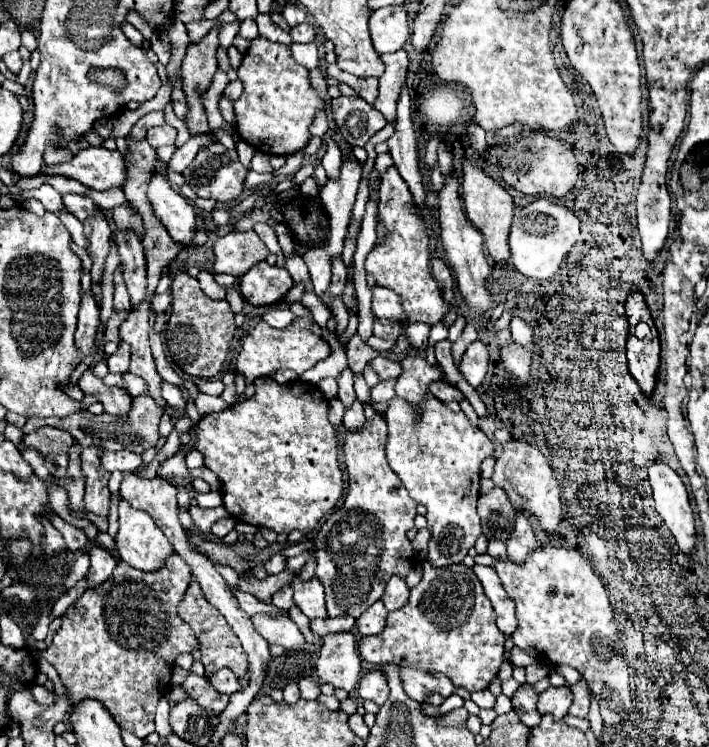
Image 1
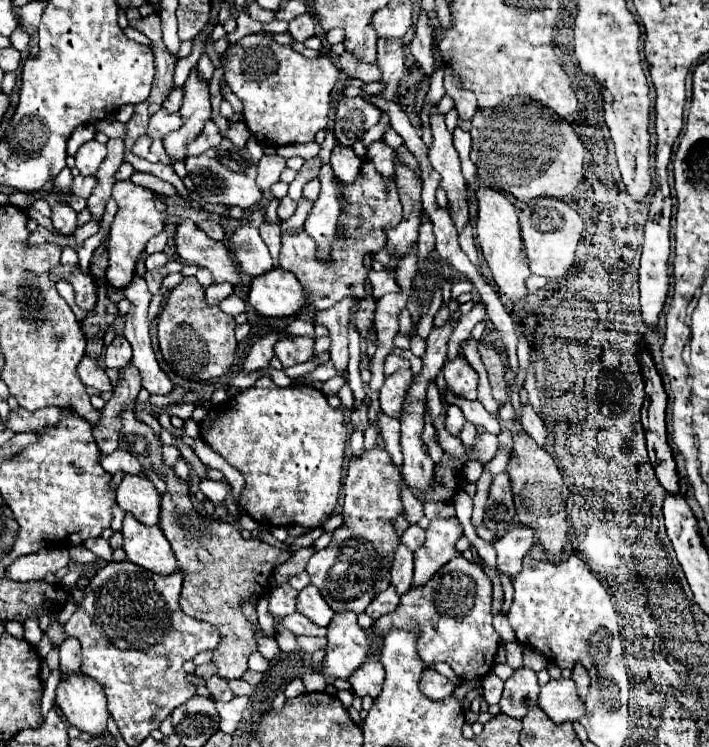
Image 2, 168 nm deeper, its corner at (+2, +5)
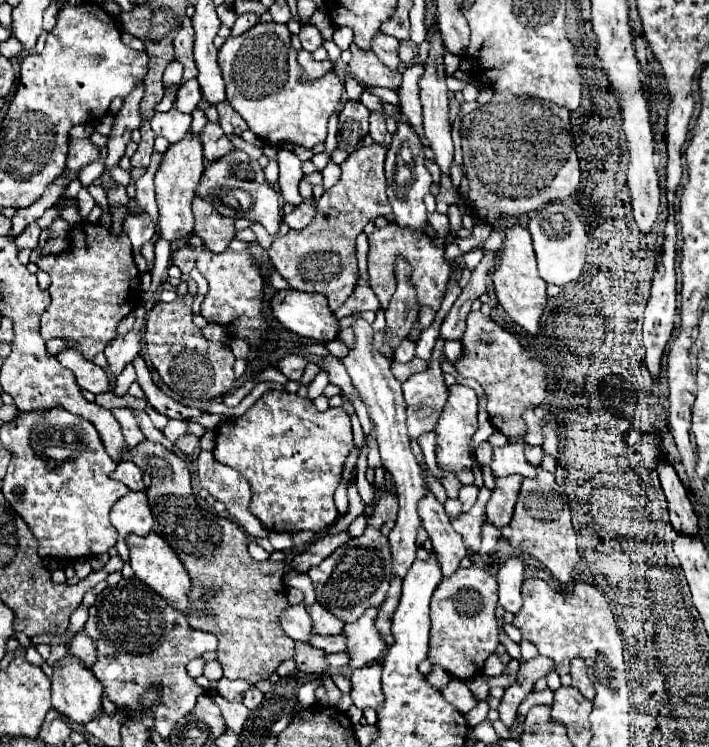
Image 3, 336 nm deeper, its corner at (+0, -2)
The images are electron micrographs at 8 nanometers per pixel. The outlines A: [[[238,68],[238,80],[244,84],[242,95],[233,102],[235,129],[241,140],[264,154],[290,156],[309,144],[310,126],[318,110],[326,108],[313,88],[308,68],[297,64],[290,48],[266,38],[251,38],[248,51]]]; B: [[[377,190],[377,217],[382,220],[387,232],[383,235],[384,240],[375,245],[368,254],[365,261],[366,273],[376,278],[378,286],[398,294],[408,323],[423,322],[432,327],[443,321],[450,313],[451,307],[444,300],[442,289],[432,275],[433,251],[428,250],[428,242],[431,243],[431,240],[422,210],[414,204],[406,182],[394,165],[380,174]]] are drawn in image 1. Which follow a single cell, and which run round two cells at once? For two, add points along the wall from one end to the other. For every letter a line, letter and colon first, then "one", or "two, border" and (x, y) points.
A: one
B: one

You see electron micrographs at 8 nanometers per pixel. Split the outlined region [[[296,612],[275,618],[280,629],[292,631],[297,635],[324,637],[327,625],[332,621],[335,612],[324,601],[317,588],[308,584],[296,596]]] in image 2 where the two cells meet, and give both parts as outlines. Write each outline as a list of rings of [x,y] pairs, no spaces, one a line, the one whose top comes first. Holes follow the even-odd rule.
[[[312,584],[306,585],[304,589],[299,591],[296,596],[295,606],[296,612],[302,613],[318,626],[327,627],[335,615],[335,612]]]
[[[300,612],[285,615],[284,618],[274,617],[273,620],[277,622],[280,629],[292,631],[292,633],[297,635],[316,637],[324,637],[327,635],[327,627],[318,626],[315,623],[312,623],[308,617],[305,617]]]

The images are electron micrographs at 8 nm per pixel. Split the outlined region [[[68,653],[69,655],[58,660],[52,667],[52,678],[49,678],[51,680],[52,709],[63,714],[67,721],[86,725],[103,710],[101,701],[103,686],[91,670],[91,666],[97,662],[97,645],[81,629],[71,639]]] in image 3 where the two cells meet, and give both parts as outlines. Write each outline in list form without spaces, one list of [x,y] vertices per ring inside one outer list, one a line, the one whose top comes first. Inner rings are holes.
[[[83,629],[79,630],[71,639],[68,653],[78,658],[88,669],[91,669],[91,666],[97,662],[97,645],[95,641],[91,641],[91,638],[87,637]]]
[[[66,655],[62,660],[58,660],[52,667],[52,678],[49,679],[51,680],[52,709],[63,714],[67,721],[86,725],[103,710],[101,701],[102,683],[95,678],[92,670],[83,665],[83,662],[75,656]]]

